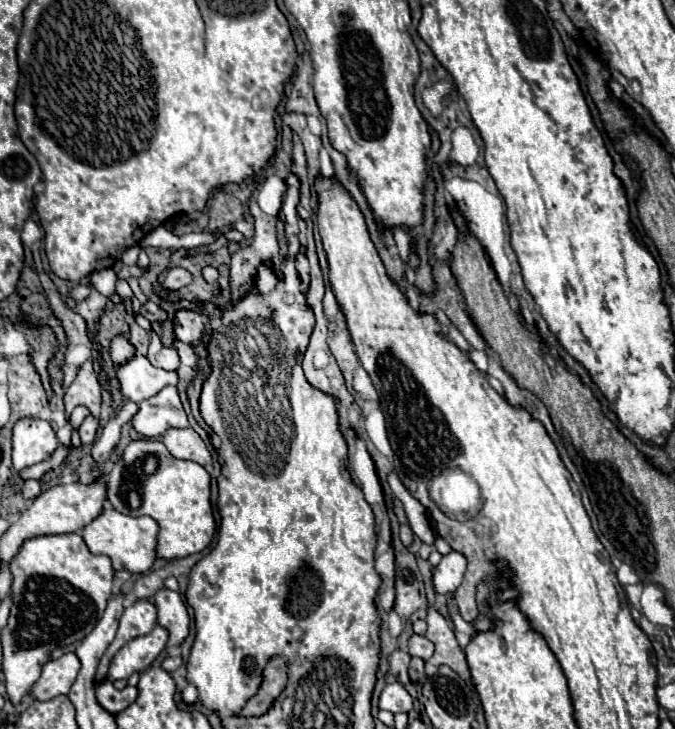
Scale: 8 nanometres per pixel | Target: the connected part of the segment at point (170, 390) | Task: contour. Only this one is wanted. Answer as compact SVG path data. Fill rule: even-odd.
M167 385L157 395L139 403L133 429L145 437L161 437L171 427L189 427L177 387Z

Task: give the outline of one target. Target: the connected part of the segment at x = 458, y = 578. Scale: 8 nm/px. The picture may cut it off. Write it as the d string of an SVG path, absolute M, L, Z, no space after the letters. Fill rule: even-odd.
M451 551L451 553L443 555L439 565L433 569L435 591L443 593L443 595L455 591L461 585L461 581L463 581L465 567L467 567L467 561L465 561L463 553Z

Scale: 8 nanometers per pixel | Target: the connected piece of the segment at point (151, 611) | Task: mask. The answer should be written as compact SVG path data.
M135 601L133 605L129 605L121 619L119 619L119 629L117 635L113 639L113 643L107 647L105 655L101 657L101 663L97 667L95 673L95 683L101 683L107 675L107 667L111 663L111 659L115 657L115 653L131 639L139 637L139 635L147 635L153 631L153 627L157 625L157 609L151 601Z

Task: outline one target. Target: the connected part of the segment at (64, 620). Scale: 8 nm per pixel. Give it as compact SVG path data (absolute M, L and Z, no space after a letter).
M79 533L67 535L41 535L25 541L9 563L13 583L11 583L11 613L7 625L1 629L3 643L3 673L7 675L7 695L11 703L21 703L21 699L31 691L33 683L41 675L41 667L49 661L51 651L57 647L67 647L83 641L97 621L103 617L107 601L113 593L113 567L107 555L93 555L85 547Z

